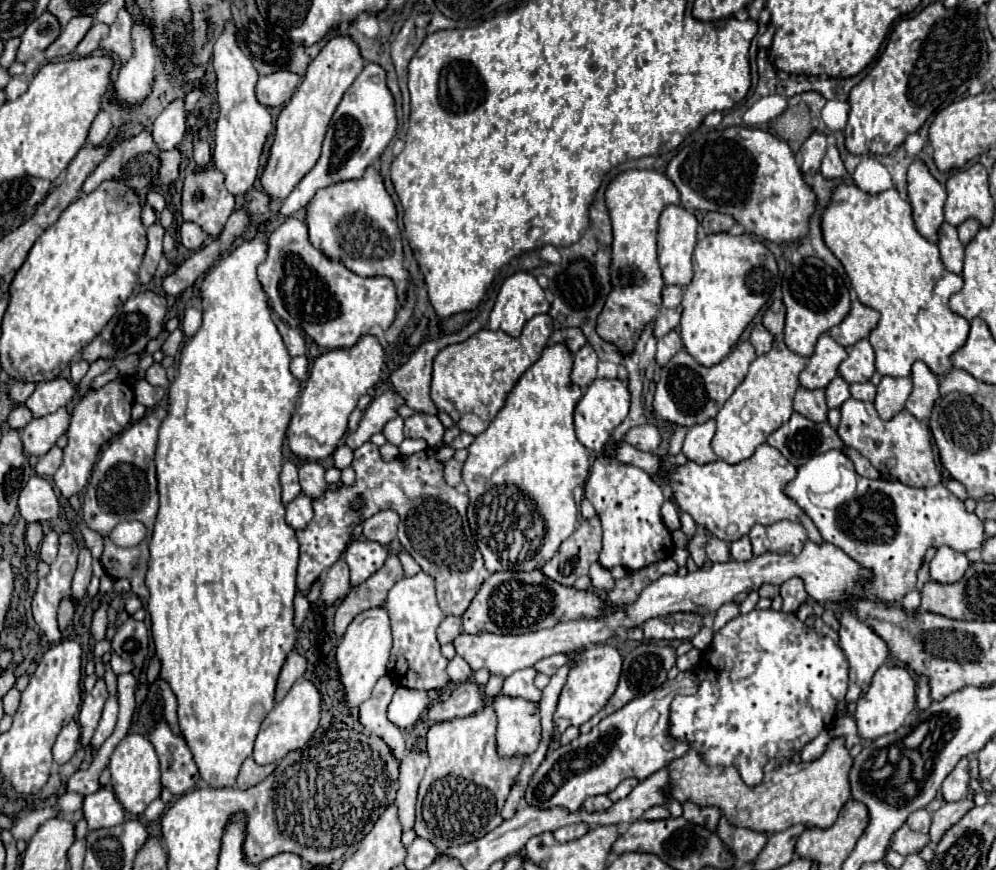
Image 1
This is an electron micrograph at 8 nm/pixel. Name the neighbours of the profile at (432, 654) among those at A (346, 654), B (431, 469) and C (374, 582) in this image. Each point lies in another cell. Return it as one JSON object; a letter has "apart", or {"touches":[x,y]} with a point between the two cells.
{"A":{"touches":[391,638]},"B":{"touches":[435,591]},"C":{"touches":[390,589]}}

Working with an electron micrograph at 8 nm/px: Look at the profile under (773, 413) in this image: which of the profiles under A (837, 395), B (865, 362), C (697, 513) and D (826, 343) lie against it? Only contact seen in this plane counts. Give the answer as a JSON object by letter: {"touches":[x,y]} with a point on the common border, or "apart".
{"A":"apart","B":"apart","C":{"touches":[744,459]},"D":{"touches":[801,372]}}

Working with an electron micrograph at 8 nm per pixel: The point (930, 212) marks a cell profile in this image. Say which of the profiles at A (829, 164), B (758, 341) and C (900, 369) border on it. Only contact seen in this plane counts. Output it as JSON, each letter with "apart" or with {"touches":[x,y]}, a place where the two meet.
{"A":"apart","B":"apart","C":{"touches":[915,224]}}

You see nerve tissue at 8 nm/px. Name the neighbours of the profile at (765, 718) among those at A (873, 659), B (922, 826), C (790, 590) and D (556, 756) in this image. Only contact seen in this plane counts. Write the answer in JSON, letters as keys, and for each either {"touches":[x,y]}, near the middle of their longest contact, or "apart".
{"A":{"touches":[848,667]},"B":"apart","C":{"touches":[788,612]},"D":{"touches":[669,711]}}

